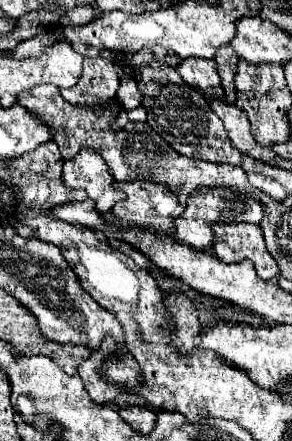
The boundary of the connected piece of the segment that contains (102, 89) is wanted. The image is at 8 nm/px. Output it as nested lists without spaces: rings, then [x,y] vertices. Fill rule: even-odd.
[[[85,58],[83,74],[73,88],[61,88],[61,96],[75,106],[101,106],[115,98],[121,78],[117,68],[109,60],[101,58]]]

